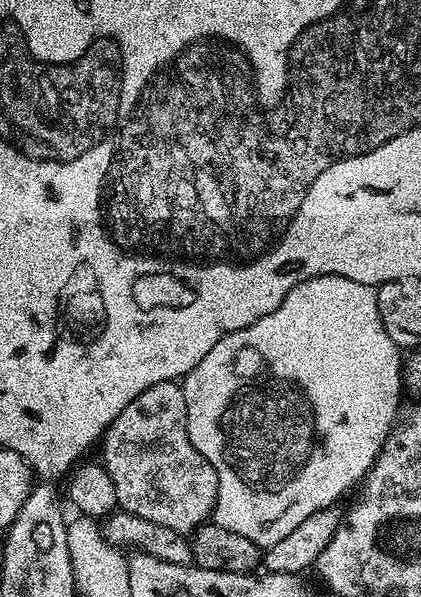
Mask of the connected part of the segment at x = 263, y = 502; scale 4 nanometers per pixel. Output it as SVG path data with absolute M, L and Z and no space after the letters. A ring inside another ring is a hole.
M320 276L319 278L308 280L304 284L296 284L296 288L292 288L292 292L288 292L288 296L284 296L284 300L280 304L280 308L276 308L276 312L264 316L246 330L238 330L235 334L221 338L212 348L212 352L208 352L208 356L204 356L204 360L200 360L200 364L196 364L196 368L192 368L192 372L188 372L186 377L181 379L180 385L186 401L186 431L188 436L196 448L196 452L212 466L218 477L218 505L214 507L213 525L218 526L221 530L239 534L244 540L250 540L256 547L269 548L278 545L280 540L284 540L293 530L300 528L300 524L304 524L304 520L308 520L313 514L319 514L322 510L331 509L335 505L334 501L337 498L344 497L354 485L355 489L374 467L374 458L382 451L384 440L390 435L390 431L394 429L396 419L399 417L398 405L402 402L402 394L404 395L404 354L394 343L392 336L388 336L388 332L384 332L384 324L380 320L380 312L378 311L378 291L375 287L365 286L356 280L348 280L340 276Z

